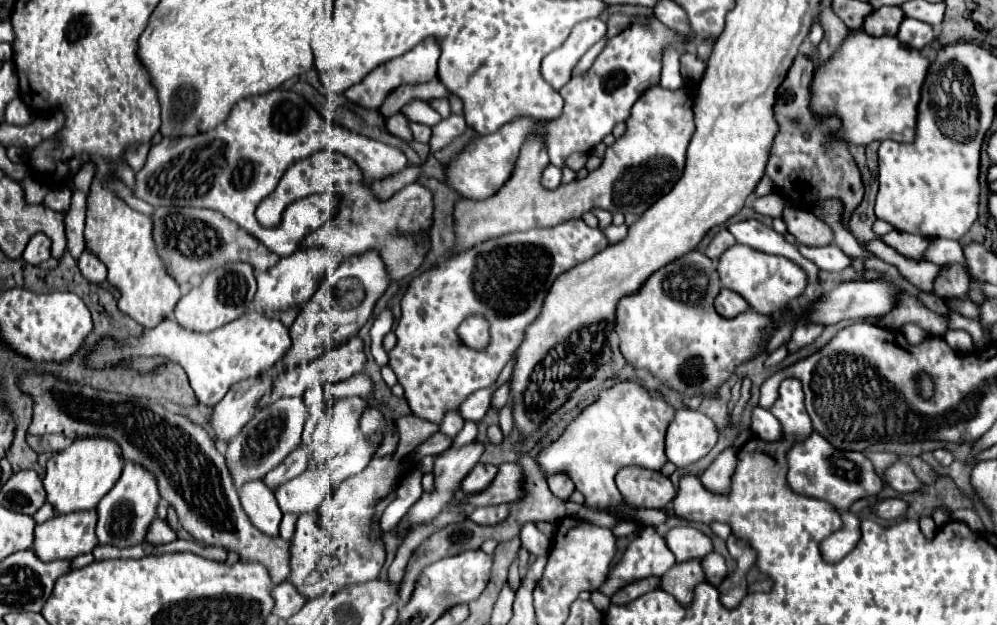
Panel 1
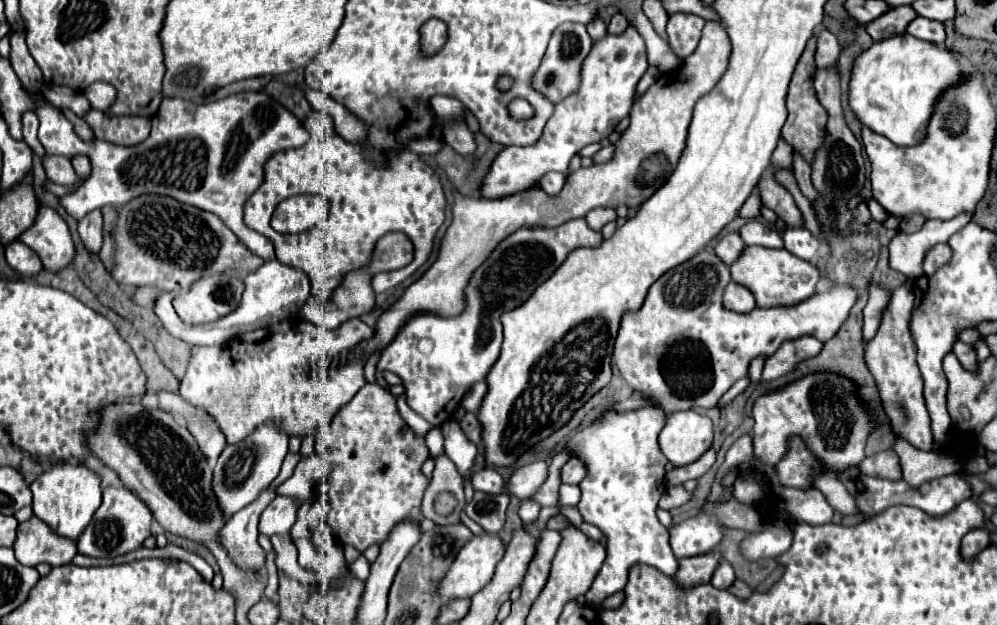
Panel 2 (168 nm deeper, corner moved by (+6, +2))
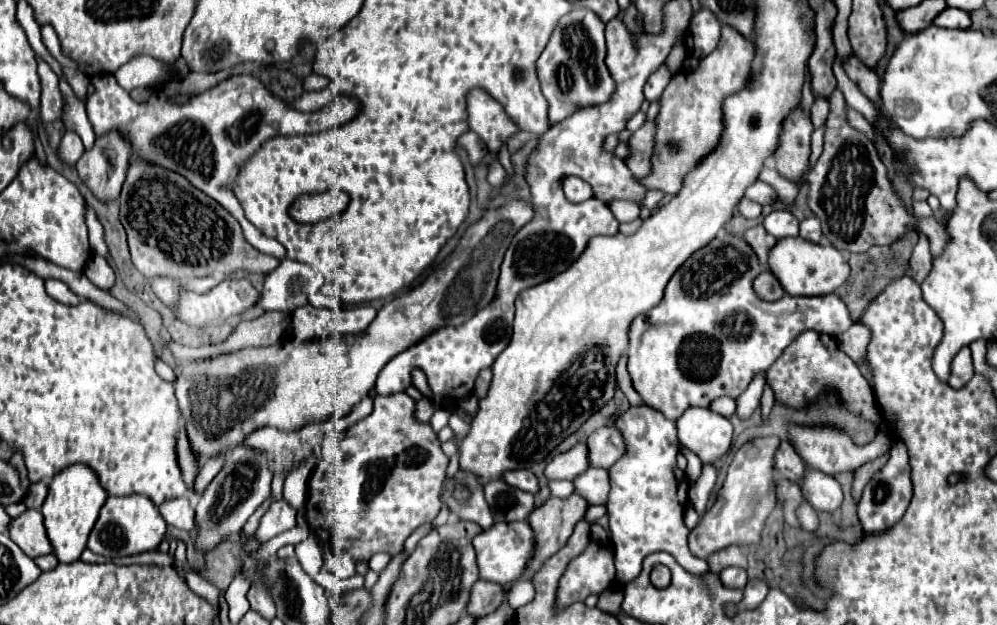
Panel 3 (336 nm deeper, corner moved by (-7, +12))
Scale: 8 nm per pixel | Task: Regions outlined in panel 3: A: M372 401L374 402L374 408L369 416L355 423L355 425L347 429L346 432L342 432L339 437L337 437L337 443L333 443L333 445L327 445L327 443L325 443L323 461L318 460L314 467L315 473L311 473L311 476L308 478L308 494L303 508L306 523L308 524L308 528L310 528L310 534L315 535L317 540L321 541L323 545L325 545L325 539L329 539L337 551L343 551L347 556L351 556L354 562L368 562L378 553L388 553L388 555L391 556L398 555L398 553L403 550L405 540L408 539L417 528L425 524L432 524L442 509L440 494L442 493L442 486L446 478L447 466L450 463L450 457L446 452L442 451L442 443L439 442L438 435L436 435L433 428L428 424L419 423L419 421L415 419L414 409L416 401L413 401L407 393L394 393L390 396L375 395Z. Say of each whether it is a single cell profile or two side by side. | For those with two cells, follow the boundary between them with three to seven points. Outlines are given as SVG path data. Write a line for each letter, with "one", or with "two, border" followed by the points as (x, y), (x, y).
A: one

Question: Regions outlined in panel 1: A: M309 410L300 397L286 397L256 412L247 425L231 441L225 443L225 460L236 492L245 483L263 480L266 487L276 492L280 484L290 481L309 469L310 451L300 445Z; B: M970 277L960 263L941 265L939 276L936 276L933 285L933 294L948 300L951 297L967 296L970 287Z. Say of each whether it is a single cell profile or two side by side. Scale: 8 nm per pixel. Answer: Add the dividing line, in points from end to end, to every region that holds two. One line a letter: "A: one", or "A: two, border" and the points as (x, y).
A: two, border (300, 445), (281, 463), (263, 479)
B: one

